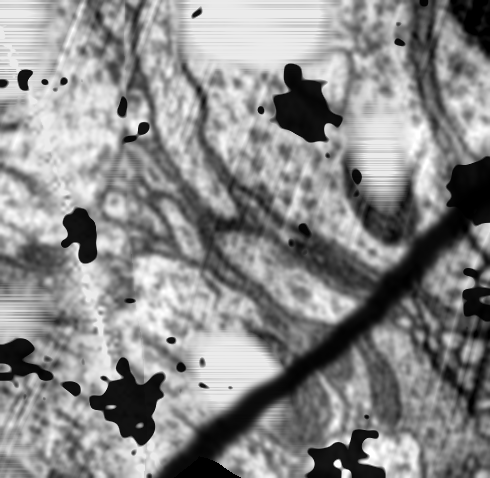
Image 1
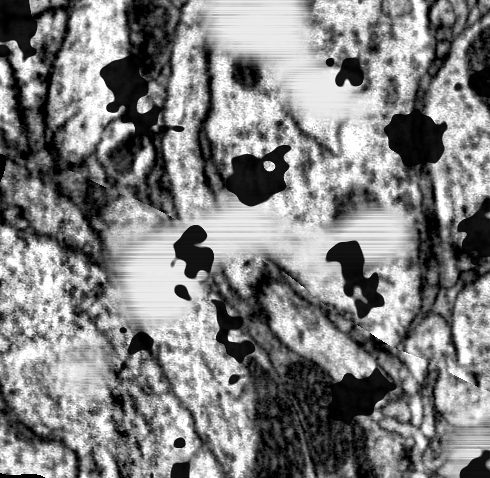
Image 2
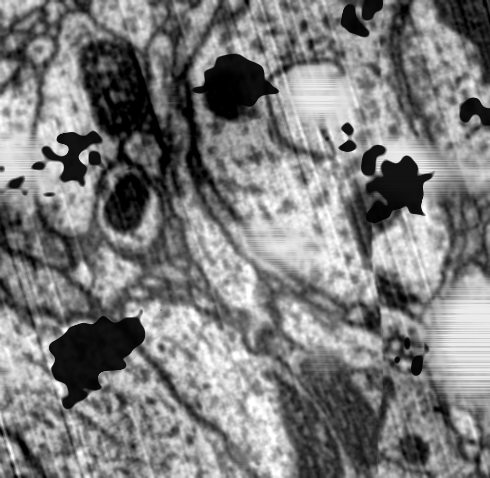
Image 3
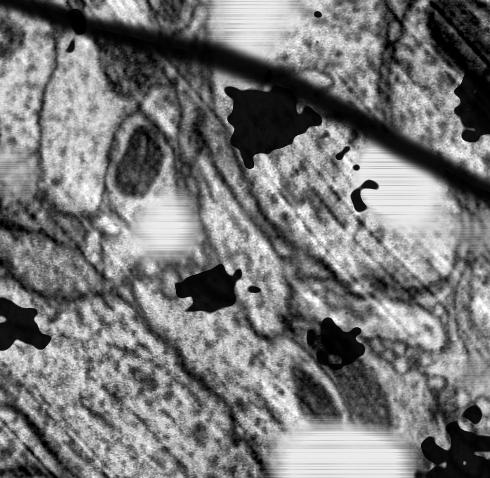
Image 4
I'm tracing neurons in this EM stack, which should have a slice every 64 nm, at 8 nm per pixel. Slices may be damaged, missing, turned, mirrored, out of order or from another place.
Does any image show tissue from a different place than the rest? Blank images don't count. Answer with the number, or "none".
none

